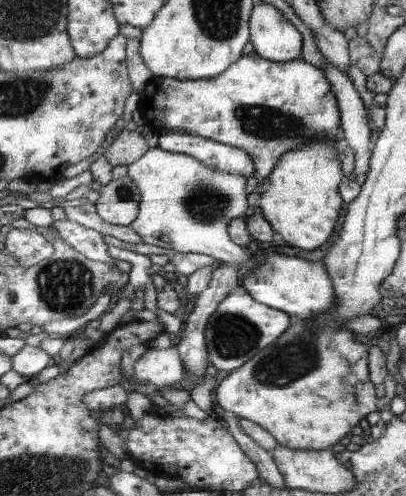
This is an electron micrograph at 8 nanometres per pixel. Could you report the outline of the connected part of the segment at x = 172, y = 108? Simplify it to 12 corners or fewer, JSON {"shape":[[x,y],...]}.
{"shape":[[254,51],[214,78],[154,75],[159,134],[244,149],[259,183],[312,141],[342,152],[339,99],[302,59]]}

